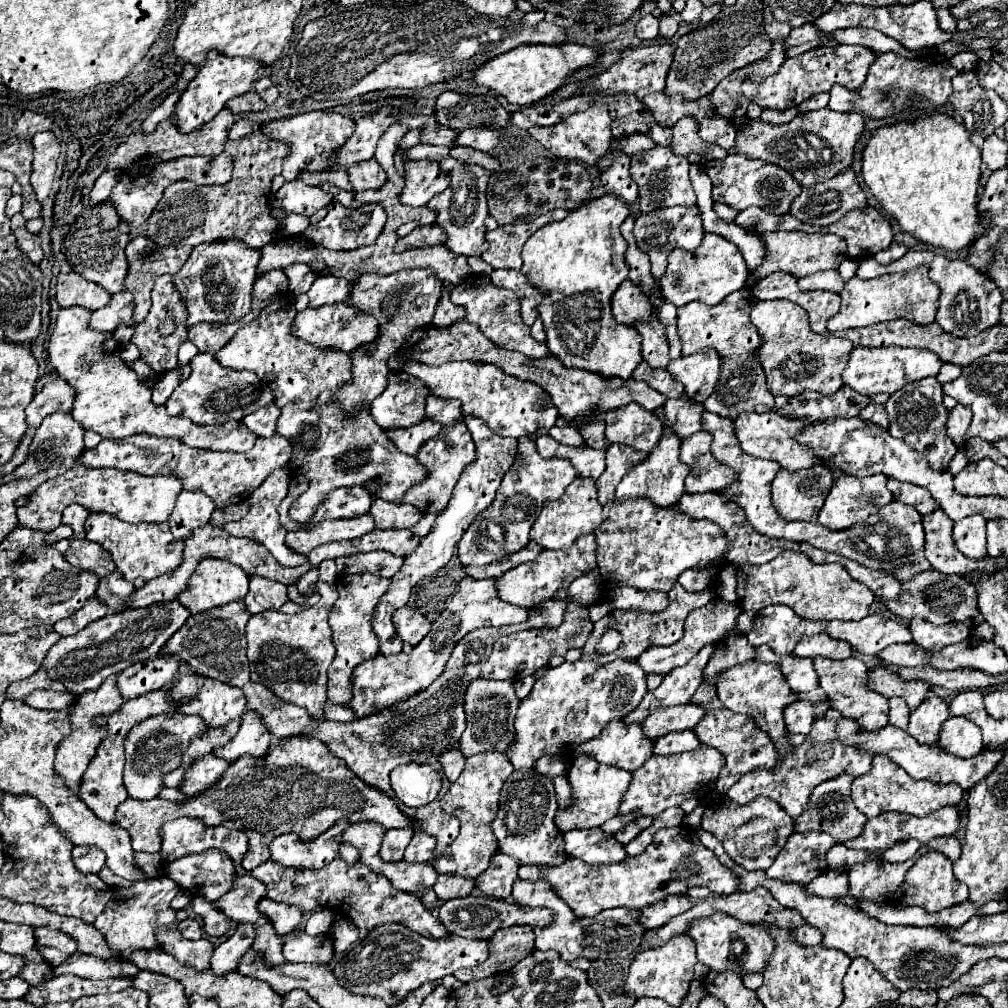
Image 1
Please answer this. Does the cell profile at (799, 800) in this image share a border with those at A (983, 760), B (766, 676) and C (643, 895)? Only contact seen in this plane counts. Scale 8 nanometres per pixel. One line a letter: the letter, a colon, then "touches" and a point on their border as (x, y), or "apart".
A: touches (849, 745)
B: touches (785, 754)
C: apart

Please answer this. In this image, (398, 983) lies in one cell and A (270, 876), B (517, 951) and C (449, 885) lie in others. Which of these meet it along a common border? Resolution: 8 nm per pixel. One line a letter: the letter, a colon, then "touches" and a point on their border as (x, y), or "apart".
A: touches (412, 930)
B: touches (478, 963)
C: apart

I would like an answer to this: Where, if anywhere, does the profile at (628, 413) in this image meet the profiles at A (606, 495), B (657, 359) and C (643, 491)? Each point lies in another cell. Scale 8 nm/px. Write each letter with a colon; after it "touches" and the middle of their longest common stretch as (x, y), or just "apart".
A: touches (630, 446)
B: apart
C: touches (658, 441)

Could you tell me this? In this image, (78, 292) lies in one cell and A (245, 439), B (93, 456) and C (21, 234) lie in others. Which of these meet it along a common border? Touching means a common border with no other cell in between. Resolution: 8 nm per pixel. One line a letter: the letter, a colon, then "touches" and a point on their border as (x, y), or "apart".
A: touches (78, 305)
B: apart
C: apart

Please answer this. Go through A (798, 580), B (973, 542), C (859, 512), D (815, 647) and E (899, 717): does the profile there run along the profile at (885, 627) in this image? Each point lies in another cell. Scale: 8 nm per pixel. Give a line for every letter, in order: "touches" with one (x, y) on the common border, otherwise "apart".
A: touches (847, 619)
B: apart
C: apart
D: touches (839, 639)
E: apart

